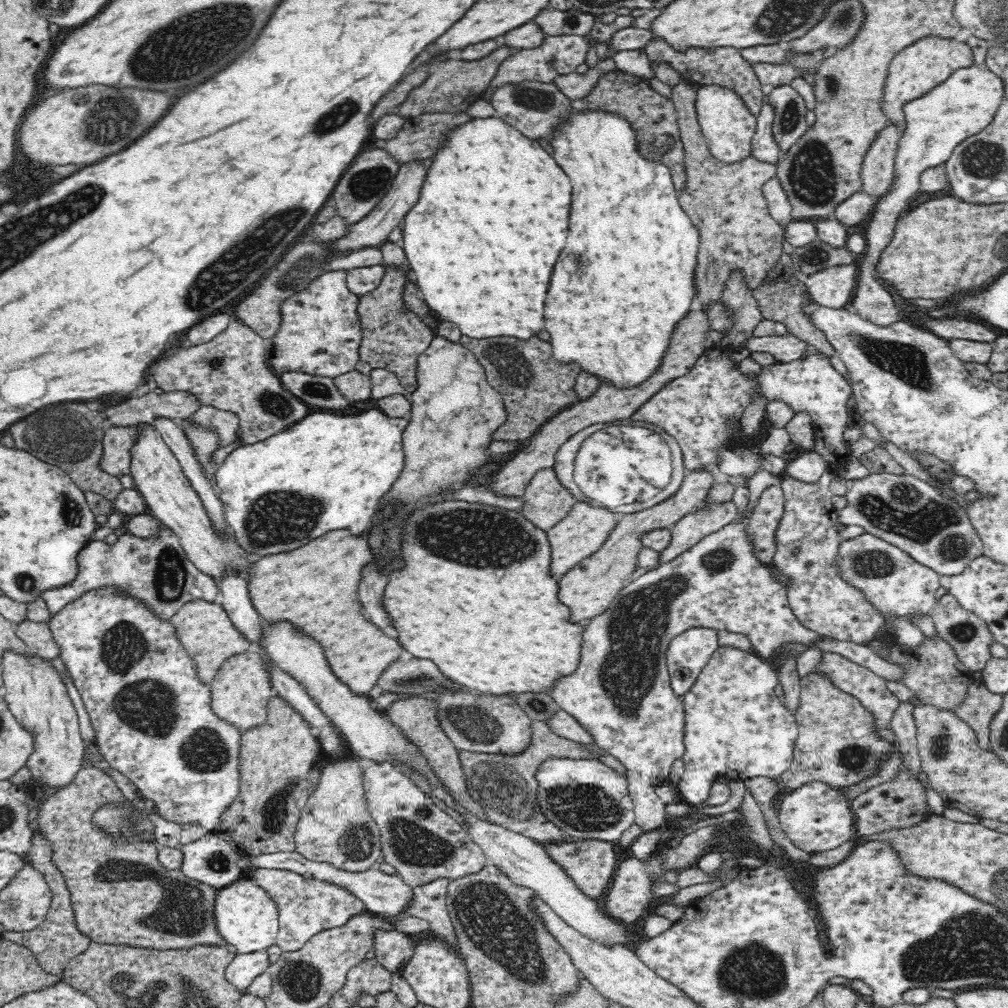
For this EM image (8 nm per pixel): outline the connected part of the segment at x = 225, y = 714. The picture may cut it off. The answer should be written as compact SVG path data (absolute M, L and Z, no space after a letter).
M255 649L232 656L224 662L209 684L212 712L242 734L246 730L262 726L267 720L267 704L274 692L263 662L260 653Z

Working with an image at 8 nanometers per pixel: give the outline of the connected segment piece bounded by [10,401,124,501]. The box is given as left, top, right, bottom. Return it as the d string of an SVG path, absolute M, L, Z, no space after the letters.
M50 404L24 420L10 426L10 434L16 440L16 448L28 450L36 454L40 460L59 466L71 480L83 491L94 492L107 500L114 500L124 488L118 477L102 472L99 458L103 449L103 434L105 433L104 416L100 410L92 406L80 404Z

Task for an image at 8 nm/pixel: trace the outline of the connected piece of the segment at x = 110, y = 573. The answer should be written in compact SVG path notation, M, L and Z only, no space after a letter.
M160 523L157 533L149 537L140 538L127 531L117 536L114 544L103 541L90 541L86 544L76 555L76 576L70 582L41 592L50 617L55 617L64 606L82 598L84 594L102 590L117 590L123 596L141 602L162 622L169 622L188 602L216 602L219 582L194 565L182 544L176 541L174 531L170 527Z

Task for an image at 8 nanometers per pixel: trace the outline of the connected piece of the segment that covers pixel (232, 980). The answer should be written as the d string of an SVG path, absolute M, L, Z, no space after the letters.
M264 951L237 954L232 962L228 963L225 978L229 984L244 991L260 974L266 973L269 966L267 953Z

